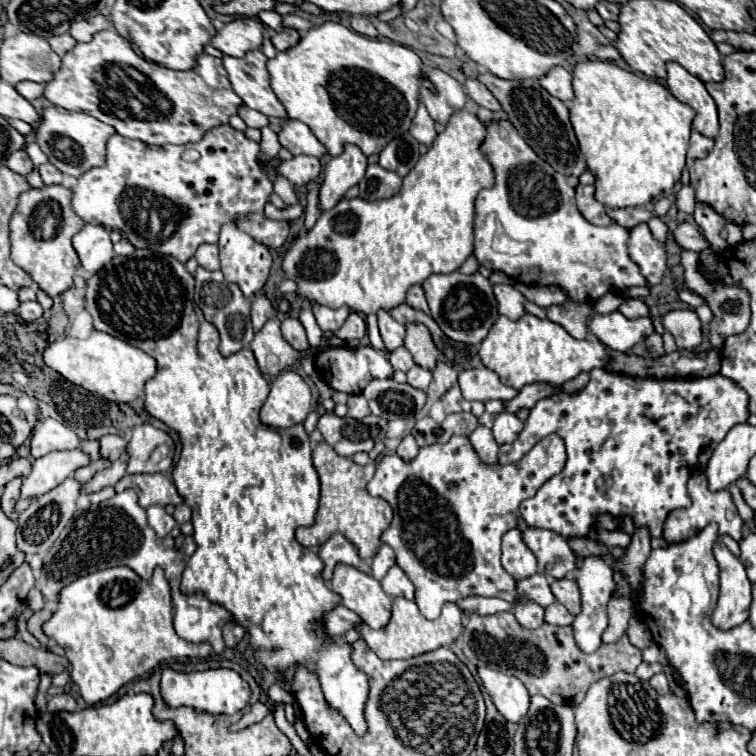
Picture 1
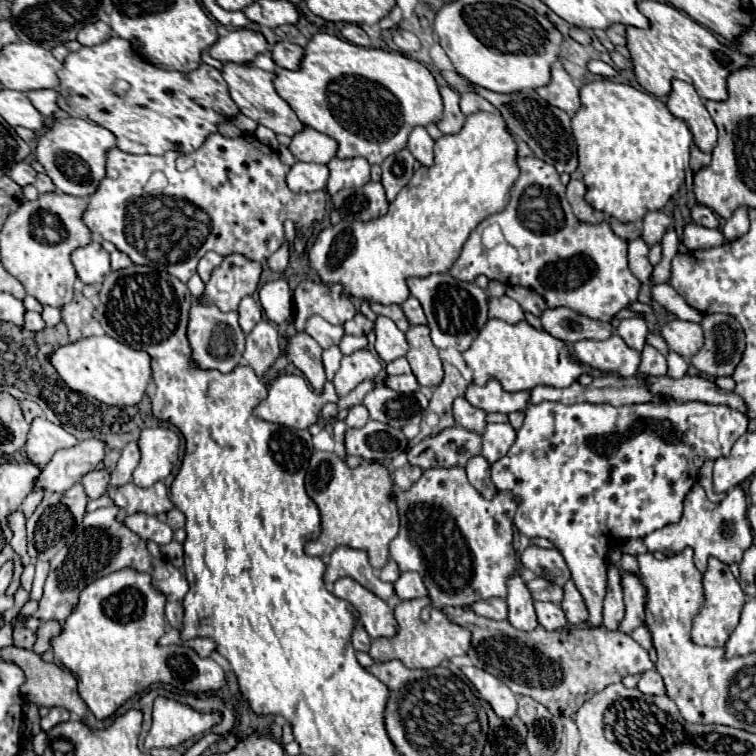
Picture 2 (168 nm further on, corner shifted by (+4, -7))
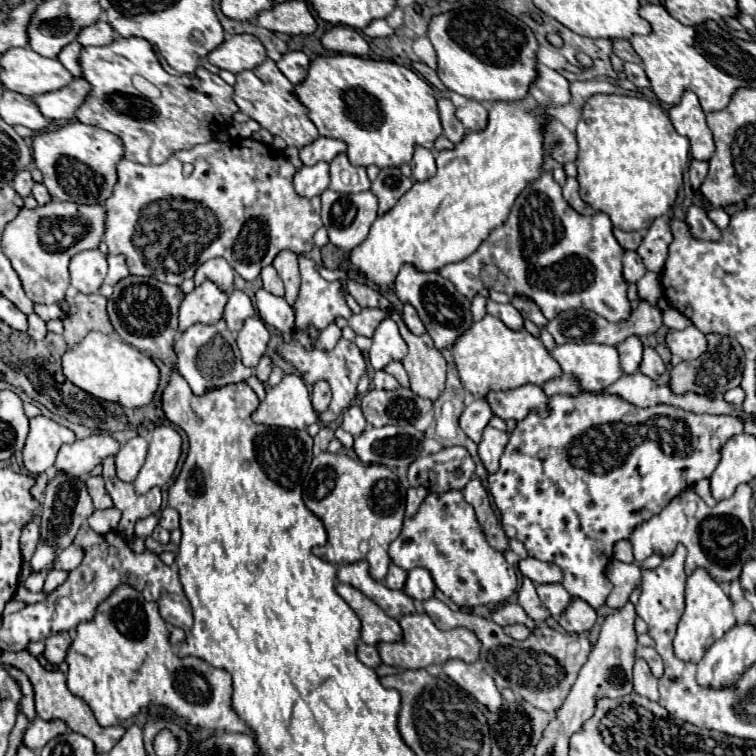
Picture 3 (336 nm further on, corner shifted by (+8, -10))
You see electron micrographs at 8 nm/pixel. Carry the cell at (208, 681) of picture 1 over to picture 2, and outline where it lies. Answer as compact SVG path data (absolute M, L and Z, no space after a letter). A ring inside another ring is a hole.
M158 697L154 701L152 725L144 746L147 749L160 747L176 749L182 743L200 735L202 731L210 729L218 721L220 721L218 715L202 715L174 699Z

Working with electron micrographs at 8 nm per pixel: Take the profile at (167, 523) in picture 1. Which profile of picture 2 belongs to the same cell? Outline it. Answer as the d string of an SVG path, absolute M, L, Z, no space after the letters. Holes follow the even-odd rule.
M140 513L126 515L124 525L132 529L136 535L140 535L142 539L156 541L158 545L166 545L174 537L174 531L154 515L140 515Z

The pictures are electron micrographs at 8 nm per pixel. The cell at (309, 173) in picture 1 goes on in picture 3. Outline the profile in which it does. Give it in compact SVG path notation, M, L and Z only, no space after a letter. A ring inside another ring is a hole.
M318 162L316 166L302 166L296 172L296 178L292 180L292 184L294 184L294 190L300 196L304 196L304 198L320 196L330 184L328 164L326 162Z

